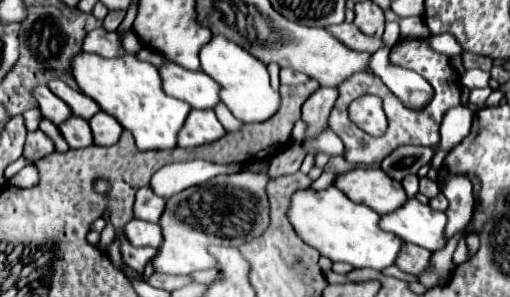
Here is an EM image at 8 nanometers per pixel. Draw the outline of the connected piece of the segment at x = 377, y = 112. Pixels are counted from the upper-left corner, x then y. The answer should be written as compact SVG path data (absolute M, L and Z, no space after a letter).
M365 95L357 98L349 106L350 119L359 125L363 131L381 137L387 131L387 117L383 113L382 101L375 95Z

